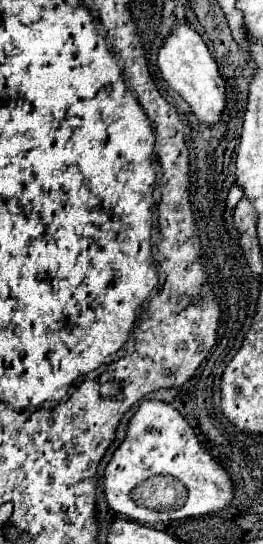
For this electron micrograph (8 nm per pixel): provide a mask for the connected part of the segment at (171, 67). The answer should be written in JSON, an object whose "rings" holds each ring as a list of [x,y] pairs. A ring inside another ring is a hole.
{"rings":[[[180,21],[174,25],[174,31],[170,33],[168,41],[162,45],[162,49],[158,53],[158,67],[160,67],[166,83],[190,105],[190,109],[194,111],[194,115],[200,123],[214,127],[220,121],[222,111],[226,107],[224,79],[220,77],[218,65],[212,59],[206,43],[194,31],[192,25],[180,23]]]}

